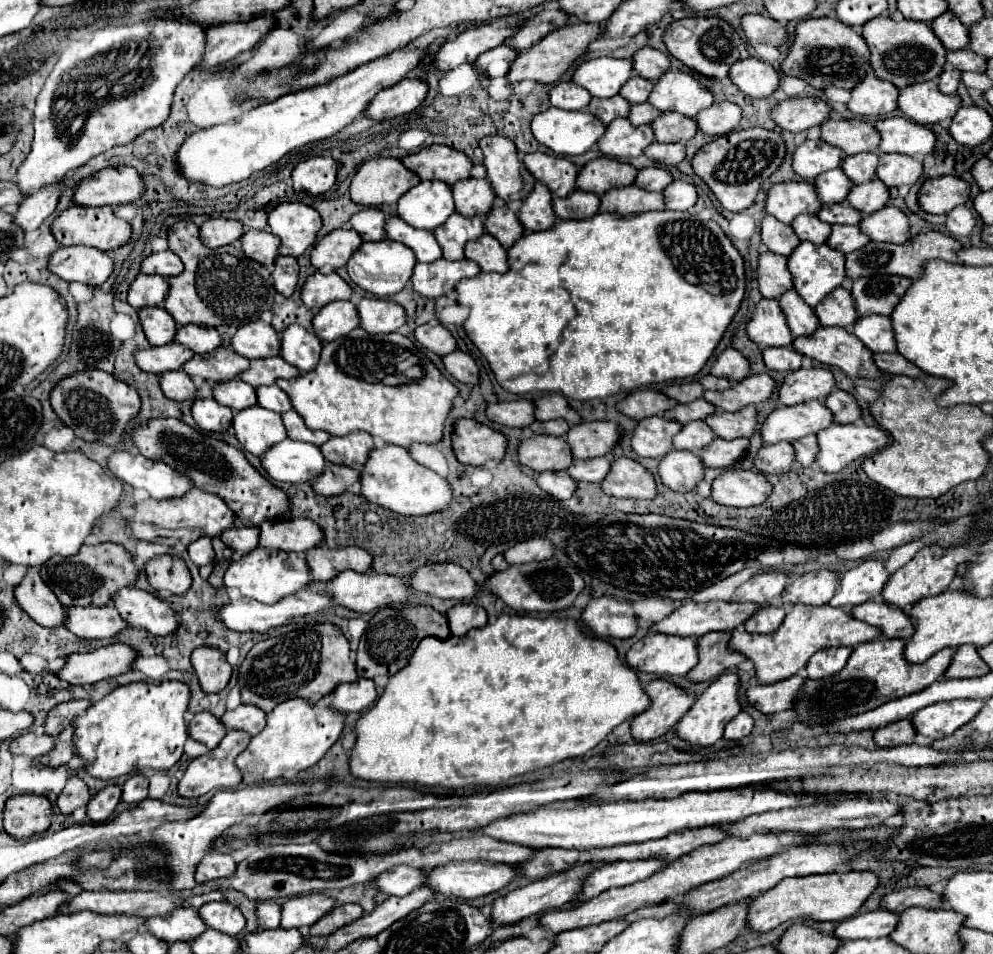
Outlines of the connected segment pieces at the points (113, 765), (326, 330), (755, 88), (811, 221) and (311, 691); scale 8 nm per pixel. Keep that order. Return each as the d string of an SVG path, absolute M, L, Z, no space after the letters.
M176 680L160 682L160 684L132 682L126 686L118 686L102 700L94 702L84 716L78 716L72 722L76 754L86 758L86 770L102 780L130 774L146 766L154 770L170 770L184 754L184 742L190 738L188 726L184 722L184 712L188 710L188 702L190 702L190 688L184 682L176 682Z
M330 302L314 314L312 330L322 342L336 340L358 328L358 310L352 302Z
M744 58L744 60L734 62L728 78L744 94L748 94L752 98L770 96L780 82L778 72L770 64L756 60L756 58Z
M796 216L790 226L800 240L810 240L814 244L824 244L826 236L830 234L830 224L822 222L818 216Z
M324 622L254 644L238 670L238 680L242 680L242 702L270 712L280 702L290 698L318 702L334 692L338 684L358 680L358 672L356 664L350 660L348 640L342 630L330 622Z

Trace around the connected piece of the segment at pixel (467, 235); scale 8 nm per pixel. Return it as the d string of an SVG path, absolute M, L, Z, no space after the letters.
M454 212L442 226L434 230L434 236L446 260L462 260L464 244L468 240L476 240L482 232L484 232L484 226L480 218L466 218Z

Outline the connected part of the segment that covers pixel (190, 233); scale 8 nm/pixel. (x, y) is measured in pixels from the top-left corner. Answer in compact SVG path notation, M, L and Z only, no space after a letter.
M182 220L168 230L168 248L184 262L184 272L168 278L170 288L164 302L164 308L178 324L228 324L238 328L272 308L272 296L276 290L272 286L270 270L256 260L246 258L238 242L210 250L200 242L198 226L190 220Z

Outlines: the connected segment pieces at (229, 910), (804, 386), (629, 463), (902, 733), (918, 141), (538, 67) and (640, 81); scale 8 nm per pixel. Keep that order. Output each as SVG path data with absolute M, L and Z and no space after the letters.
M206 902L198 908L198 914L202 916L202 922L208 928L220 930L230 936L238 936L244 932L246 920L242 912L230 902Z
M800 368L788 372L780 390L778 400L784 406L800 404L806 400L824 400L834 388L834 376L824 368Z
M622 456L612 458L610 472L602 480L602 492L614 498L654 498L654 476L638 462Z
M900 720L896 724L888 724L874 732L874 742L880 748L894 748L898 744L912 744L916 738L912 730L912 720Z
M904 116L880 118L874 126L880 134L880 146L878 146L880 154L886 152L928 154L936 144L936 136L932 134L932 130L912 120L906 120Z
M568 24L566 28L558 28L558 32L550 32L550 36L546 36L546 40L540 40L538 44L534 44L534 48L530 48L526 52L518 52L506 78L510 84L522 82L522 80L554 84L580 56L584 56L586 46L590 42L594 42L598 36L600 36L598 24Z
M632 76L624 86L620 96L630 100L630 104L642 104L648 100L648 94L652 92L652 80L640 78L640 76Z

